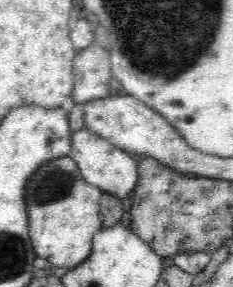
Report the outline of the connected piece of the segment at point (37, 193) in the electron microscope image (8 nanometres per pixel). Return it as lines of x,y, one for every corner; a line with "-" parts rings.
69,156
55,158
42,164
24,188
24,203
28,213
29,236
37,258
62,269
79,266
91,254
92,240
100,232
103,219
100,210
100,188
88,184
75,160

